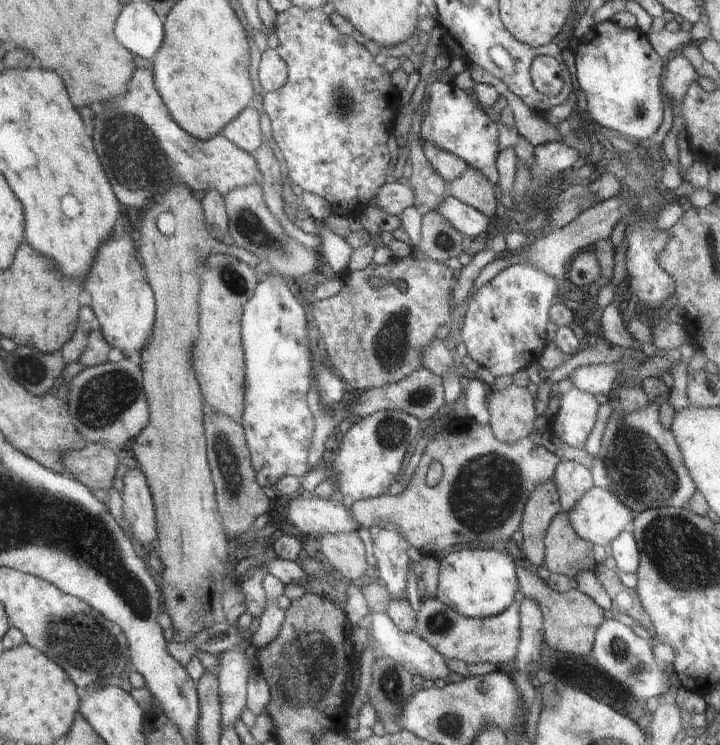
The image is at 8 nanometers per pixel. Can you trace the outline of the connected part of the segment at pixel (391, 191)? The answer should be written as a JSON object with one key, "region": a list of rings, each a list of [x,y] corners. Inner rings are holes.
{"region":[[[395,182],[385,184],[368,204],[383,210],[386,216],[398,217],[404,212],[404,209],[414,205],[414,197],[413,190],[408,182]]]}

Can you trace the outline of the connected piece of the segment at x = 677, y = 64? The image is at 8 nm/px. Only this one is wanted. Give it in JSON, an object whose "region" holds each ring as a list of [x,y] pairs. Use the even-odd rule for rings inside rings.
{"region":[[[677,55],[670,60],[666,66],[666,76],[663,80],[668,101],[681,101],[691,82],[696,78],[693,66],[682,55]]]}

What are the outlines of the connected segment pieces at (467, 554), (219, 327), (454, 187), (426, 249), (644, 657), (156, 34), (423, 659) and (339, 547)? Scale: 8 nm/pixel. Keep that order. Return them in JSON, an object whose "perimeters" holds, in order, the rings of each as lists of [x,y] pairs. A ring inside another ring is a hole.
{"perimeters":[[[[495,549],[462,550],[439,558],[438,585],[435,597],[453,608],[459,615],[481,619],[504,612],[514,603],[518,581],[514,560]]],[[[210,254],[202,264],[202,344],[198,344],[198,376],[202,376],[202,392],[205,401],[214,412],[240,422],[245,406],[244,339],[241,336],[241,320],[245,304],[256,292],[256,274],[251,266],[227,254]]],[[[468,167],[461,177],[454,179],[447,186],[449,194],[478,209],[489,218],[490,222],[496,217],[498,202],[494,196],[494,188],[490,184],[489,177],[478,169]]],[[[434,210],[423,215],[421,242],[412,247],[413,252],[421,251],[429,259],[446,262],[462,254],[462,242],[464,235]]],[[[606,619],[600,627],[597,628],[597,640],[593,644],[594,658],[596,664],[602,668],[606,674],[612,676],[612,680],[620,683],[624,690],[628,691],[634,701],[646,700],[648,698],[658,698],[660,694],[668,691],[668,687],[662,682],[663,671],[660,670],[657,662],[654,662],[652,656],[652,648],[646,642],[646,639],[638,638],[632,628],[624,626],[624,624],[616,619]]],[[[150,3],[128,4],[118,20],[118,38],[135,55],[153,63],[166,40],[165,20]]],[[[374,613],[371,620],[370,637],[374,637],[375,642],[378,643],[379,654],[393,658],[398,664],[404,666],[410,674],[418,674],[424,679],[436,680],[437,678],[443,678],[446,682],[456,680],[457,674],[451,672],[445,657],[434,650],[416,632],[400,630],[386,613]]],[[[345,532],[345,533],[326,533],[315,539],[316,544],[319,546],[322,554],[326,560],[342,574],[344,584],[358,583],[358,578],[366,572],[366,559],[364,551],[363,540],[360,539],[358,532]]]]}

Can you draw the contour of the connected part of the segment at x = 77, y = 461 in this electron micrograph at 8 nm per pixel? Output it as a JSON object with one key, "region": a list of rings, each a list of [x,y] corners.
{"region":[[[89,443],[83,449],[69,450],[65,456],[65,470],[94,491],[108,491],[114,486],[120,460],[116,450],[102,443]]]}

